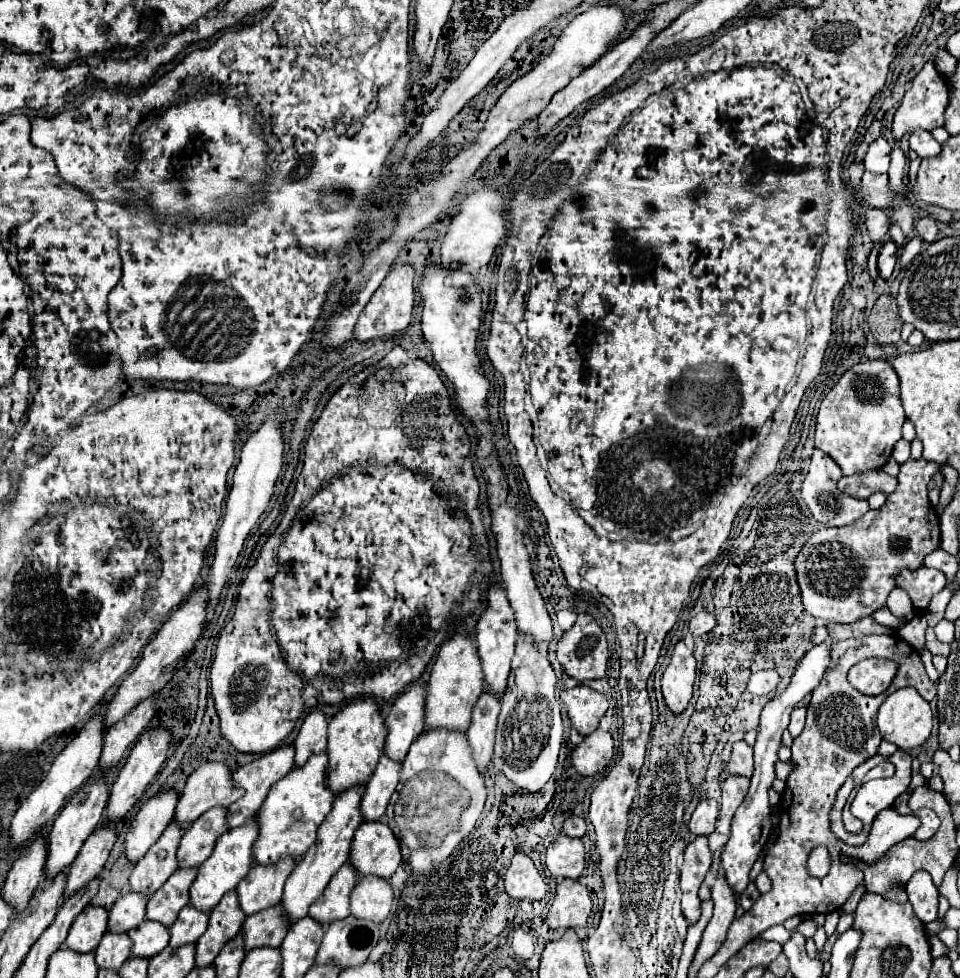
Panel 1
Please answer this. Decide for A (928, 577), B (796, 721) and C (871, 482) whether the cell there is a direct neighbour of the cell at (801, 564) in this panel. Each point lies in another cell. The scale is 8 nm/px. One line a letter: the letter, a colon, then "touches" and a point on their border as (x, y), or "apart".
A: touches (901, 570)
B: apart
C: touches (895, 488)

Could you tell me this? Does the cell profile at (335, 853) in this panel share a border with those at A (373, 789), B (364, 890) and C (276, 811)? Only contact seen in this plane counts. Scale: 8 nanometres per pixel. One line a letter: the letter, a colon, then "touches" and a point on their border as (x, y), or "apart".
A: touches (359, 802)
B: apart
C: touches (318, 827)

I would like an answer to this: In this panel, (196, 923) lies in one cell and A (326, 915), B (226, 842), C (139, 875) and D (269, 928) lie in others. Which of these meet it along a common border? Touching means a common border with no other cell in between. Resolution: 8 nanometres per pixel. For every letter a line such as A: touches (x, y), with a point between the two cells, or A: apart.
A: apart
B: touches (197, 908)
C: apart
D: apart

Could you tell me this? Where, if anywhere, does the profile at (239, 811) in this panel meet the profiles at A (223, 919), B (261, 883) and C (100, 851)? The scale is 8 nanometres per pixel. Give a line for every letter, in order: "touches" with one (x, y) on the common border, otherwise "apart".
A: apart
B: apart
C: apart

